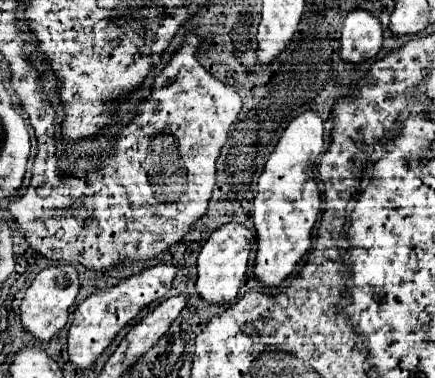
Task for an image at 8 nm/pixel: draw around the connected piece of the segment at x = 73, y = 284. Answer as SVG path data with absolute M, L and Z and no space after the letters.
M48 266L38 272L38 276L32 280L30 288L26 290L26 296L20 306L20 318L22 326L38 340L50 340L56 336L56 332L66 324L70 306L74 304L74 298L78 294L80 280L78 270L74 266Z

